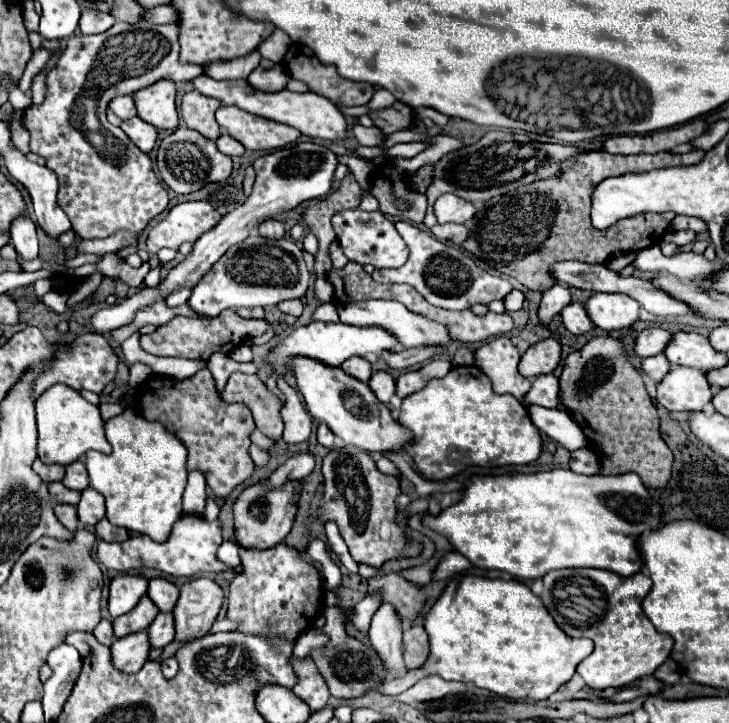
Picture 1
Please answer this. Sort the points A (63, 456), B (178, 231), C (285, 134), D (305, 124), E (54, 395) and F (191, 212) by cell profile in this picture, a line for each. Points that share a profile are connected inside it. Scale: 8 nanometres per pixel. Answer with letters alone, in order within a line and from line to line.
A E
B F
C
D

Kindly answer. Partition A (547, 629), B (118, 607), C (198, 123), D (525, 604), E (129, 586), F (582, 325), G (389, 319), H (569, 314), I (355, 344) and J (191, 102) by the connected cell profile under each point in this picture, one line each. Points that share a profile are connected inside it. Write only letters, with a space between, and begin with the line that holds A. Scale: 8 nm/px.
A D
B E
C J
F H
G
I

